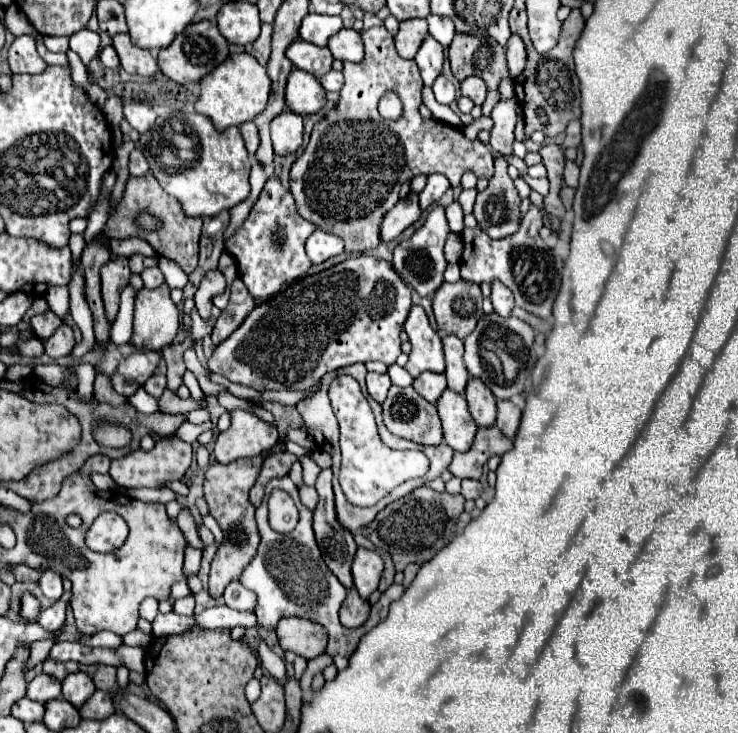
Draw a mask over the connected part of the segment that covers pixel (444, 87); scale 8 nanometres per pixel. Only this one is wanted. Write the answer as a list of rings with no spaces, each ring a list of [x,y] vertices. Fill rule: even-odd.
[[[442,75],[432,85],[435,98],[440,104],[449,105],[456,99],[455,86]]]

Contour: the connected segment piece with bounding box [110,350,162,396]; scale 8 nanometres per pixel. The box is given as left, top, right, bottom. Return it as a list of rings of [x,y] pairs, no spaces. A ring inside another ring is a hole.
[[[132,352],[118,364],[118,370],[112,374],[112,388],[122,396],[130,396],[136,388],[144,386],[144,380],[156,372],[160,360],[160,352]]]

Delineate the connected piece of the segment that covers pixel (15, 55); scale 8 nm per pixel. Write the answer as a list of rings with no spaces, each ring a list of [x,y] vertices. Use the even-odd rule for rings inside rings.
[[[20,36],[8,50],[8,64],[14,74],[40,74],[48,68],[48,64],[36,52],[36,40],[32,36]]]

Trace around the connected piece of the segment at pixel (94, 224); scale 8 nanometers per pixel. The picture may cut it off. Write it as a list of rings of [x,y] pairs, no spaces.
[[[110,198],[104,200],[104,202],[100,202],[100,204],[92,210],[92,214],[90,214],[90,218],[88,218],[88,228],[86,228],[86,232],[84,232],[86,242],[90,242],[90,240],[104,228],[104,224],[106,224],[106,220],[108,220],[108,206],[110,206]]]

